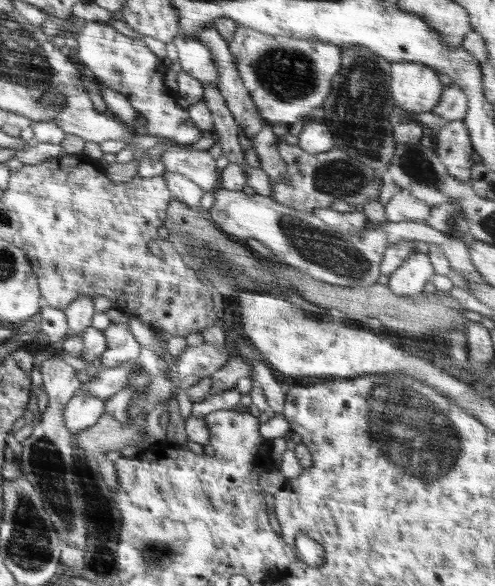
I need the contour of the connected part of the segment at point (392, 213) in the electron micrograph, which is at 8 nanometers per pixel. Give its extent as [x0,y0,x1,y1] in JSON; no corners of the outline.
[384,189,431,223]

